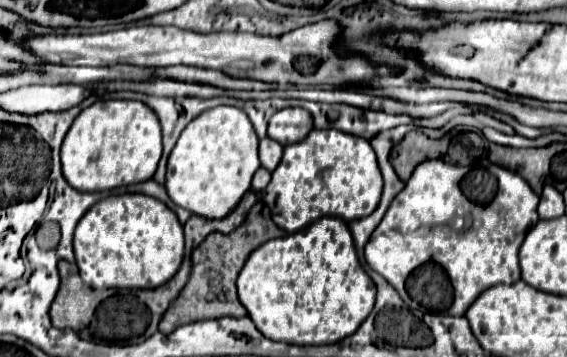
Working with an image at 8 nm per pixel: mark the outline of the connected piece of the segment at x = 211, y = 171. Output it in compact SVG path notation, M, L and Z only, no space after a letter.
M221 105L201 113L181 133L169 155L165 189L171 201L205 219L227 217L251 189L253 173L259 169L259 139L245 111Z

